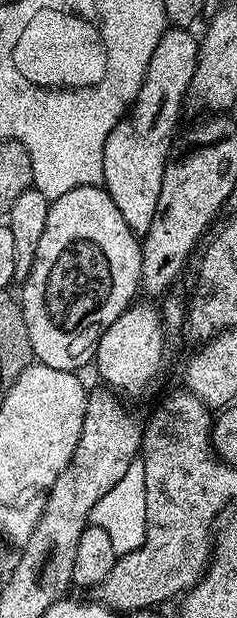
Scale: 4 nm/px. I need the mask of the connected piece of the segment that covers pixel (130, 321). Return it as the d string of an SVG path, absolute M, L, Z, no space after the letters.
M131 305L109 326L98 341L98 349L94 351L92 359L93 365L98 365L98 374L103 378L105 385L111 391L119 395L142 394L158 378L158 373L162 370L162 365L166 362L166 342L164 337L164 327L162 325L162 315L157 309L150 306Z

